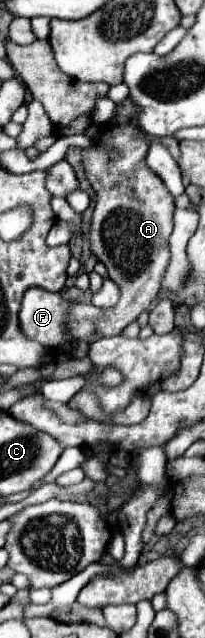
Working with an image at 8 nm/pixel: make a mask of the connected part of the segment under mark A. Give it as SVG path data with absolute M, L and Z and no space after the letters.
M127 98L121 104L117 104L109 124L105 124L101 128L109 130L111 138L97 140L97 146L83 148L83 152L81 152L85 176L97 196L93 218L91 218L91 228L89 228L89 244L91 244L91 252L97 256L97 260L103 262L105 268L109 270L109 278L113 278L113 282L119 284L121 298L111 308L95 308L95 306L79 304L79 302L73 304L71 312L69 312L69 334L71 334L69 340L75 340L75 342L83 342L83 340L87 342L95 332L101 332L103 336L117 336L125 326L129 326L133 320L137 320L137 316L145 308L149 308L151 302L155 300L159 286L161 286L163 272L169 264L167 242L169 242L169 234L171 234L175 198L171 196L171 192L167 190L163 180L153 170L149 170L145 164L149 140L143 138L143 130L137 120L137 106L133 104L133 100Z

